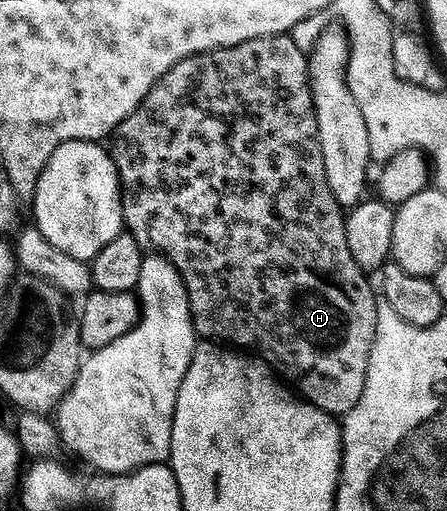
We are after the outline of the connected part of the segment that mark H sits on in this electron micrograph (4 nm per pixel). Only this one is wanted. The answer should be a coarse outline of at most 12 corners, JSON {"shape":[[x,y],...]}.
{"shape":[[291,33],[114,131],[204,340],[349,414],[378,294]]}

